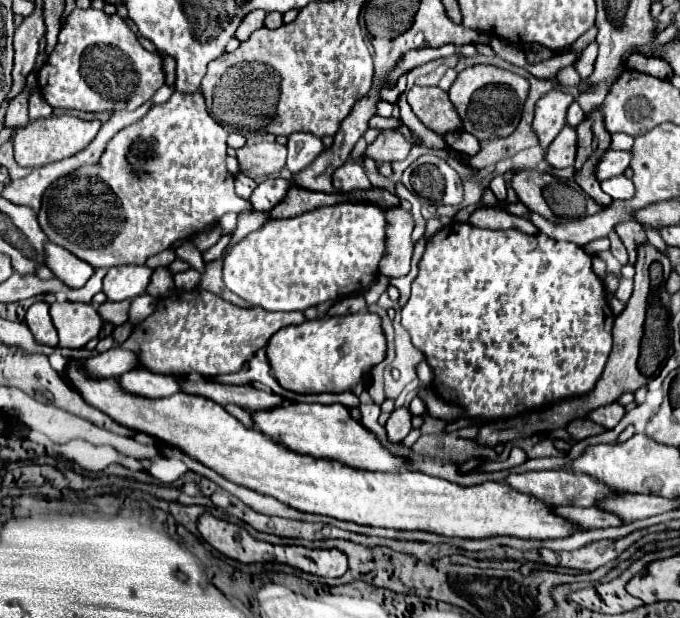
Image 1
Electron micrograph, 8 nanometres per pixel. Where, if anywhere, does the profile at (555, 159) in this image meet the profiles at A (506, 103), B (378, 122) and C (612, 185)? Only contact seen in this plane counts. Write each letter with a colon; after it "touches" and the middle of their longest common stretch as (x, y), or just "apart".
A: apart
B: apart
C: apart

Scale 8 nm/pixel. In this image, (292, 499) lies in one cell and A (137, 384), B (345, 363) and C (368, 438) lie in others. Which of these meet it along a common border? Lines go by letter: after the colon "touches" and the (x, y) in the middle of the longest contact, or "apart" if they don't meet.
A: touches (143, 396)
B: apart
C: touches (325, 458)

